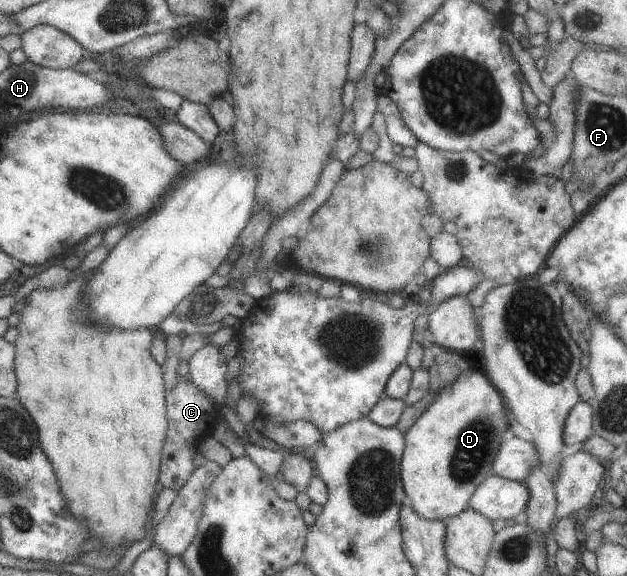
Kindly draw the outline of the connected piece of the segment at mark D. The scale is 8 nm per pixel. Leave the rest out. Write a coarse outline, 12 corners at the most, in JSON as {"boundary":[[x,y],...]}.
{"boundary":[[470,367],[405,432],[422,519],[467,509],[502,441],[505,399]]}

